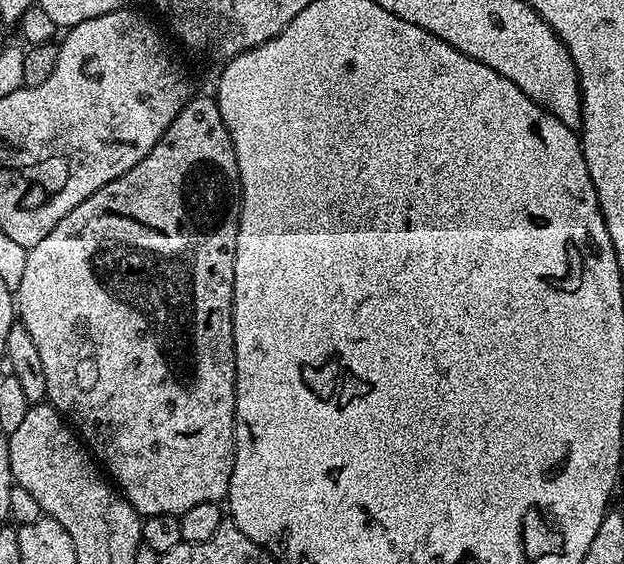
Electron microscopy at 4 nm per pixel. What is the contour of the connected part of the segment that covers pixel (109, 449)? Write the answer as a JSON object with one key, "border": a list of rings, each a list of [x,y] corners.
{"border":[[[194,96],[180,112],[180,116],[176,116],[176,120],[172,120],[172,124],[168,124],[168,132],[164,132],[164,136],[160,136],[156,148],[152,148],[152,152],[148,152],[148,156],[144,156],[144,160],[140,160],[140,164],[136,164],[124,176],[104,184],[104,188],[92,192],[92,196],[88,196],[88,200],[84,200],[84,204],[76,204],[76,208],[72,208],[72,212],[68,212],[68,216],[64,216],[64,220],[60,220],[60,224],[56,224],[56,228],[52,228],[52,232],[48,232],[48,236],[44,236],[44,240],[40,240],[40,244],[31,246],[26,251],[24,276],[21,277],[16,289],[16,314],[24,324],[24,328],[28,328],[32,341],[36,343],[36,349],[40,351],[40,360],[44,364],[44,376],[48,379],[46,397],[50,405],[55,406],[68,419],[71,427],[80,435],[91,455],[104,467],[105,473],[112,479],[113,485],[117,487],[122,497],[127,498],[142,516],[148,514],[177,514],[180,516],[196,504],[221,503],[230,493],[230,481],[234,467],[234,261],[236,260],[236,236],[238,235],[238,208],[241,205],[242,185],[238,179],[238,161],[230,133],[224,124],[224,116],[220,116],[220,108],[213,97],[198,98],[198,96]]]}

